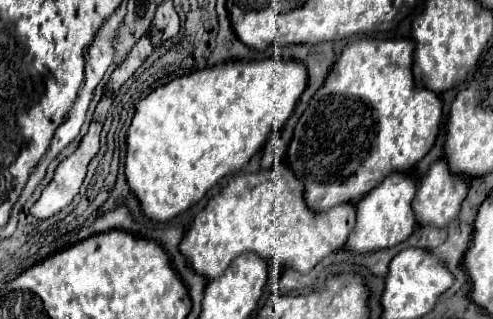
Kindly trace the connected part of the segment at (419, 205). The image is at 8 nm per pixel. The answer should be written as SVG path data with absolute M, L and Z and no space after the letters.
M436 160L422 178L416 200L412 200L418 224L446 228L458 216L466 192L468 180L452 174L444 160Z

